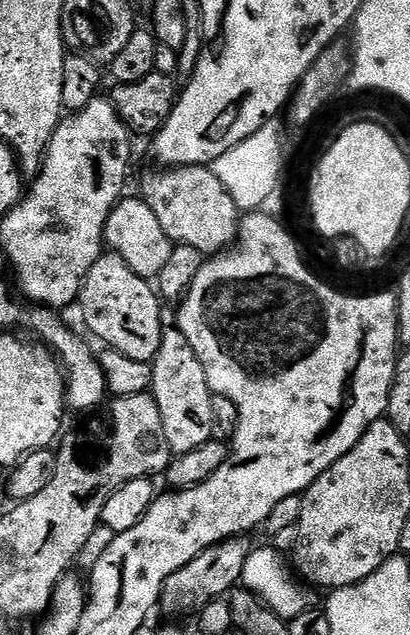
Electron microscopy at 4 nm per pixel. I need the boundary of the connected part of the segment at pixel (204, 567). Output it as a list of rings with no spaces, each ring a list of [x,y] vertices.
[[[250,538],[226,539],[224,543],[214,543],[205,549],[189,565],[177,569],[163,586],[163,596],[159,598],[159,607],[167,615],[187,615],[198,613],[209,601],[222,599],[240,586],[245,573],[245,561],[252,553],[253,543]]]

